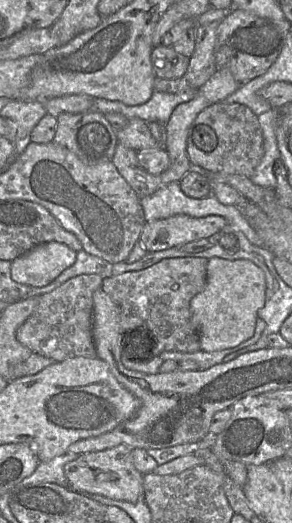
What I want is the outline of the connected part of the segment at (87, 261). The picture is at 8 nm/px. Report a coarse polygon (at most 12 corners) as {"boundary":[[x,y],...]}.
{"boundary":[[77,252],[73,265],[54,281],[32,288],[26,299],[53,291],[72,277],[82,274],[101,274],[108,262]]}

